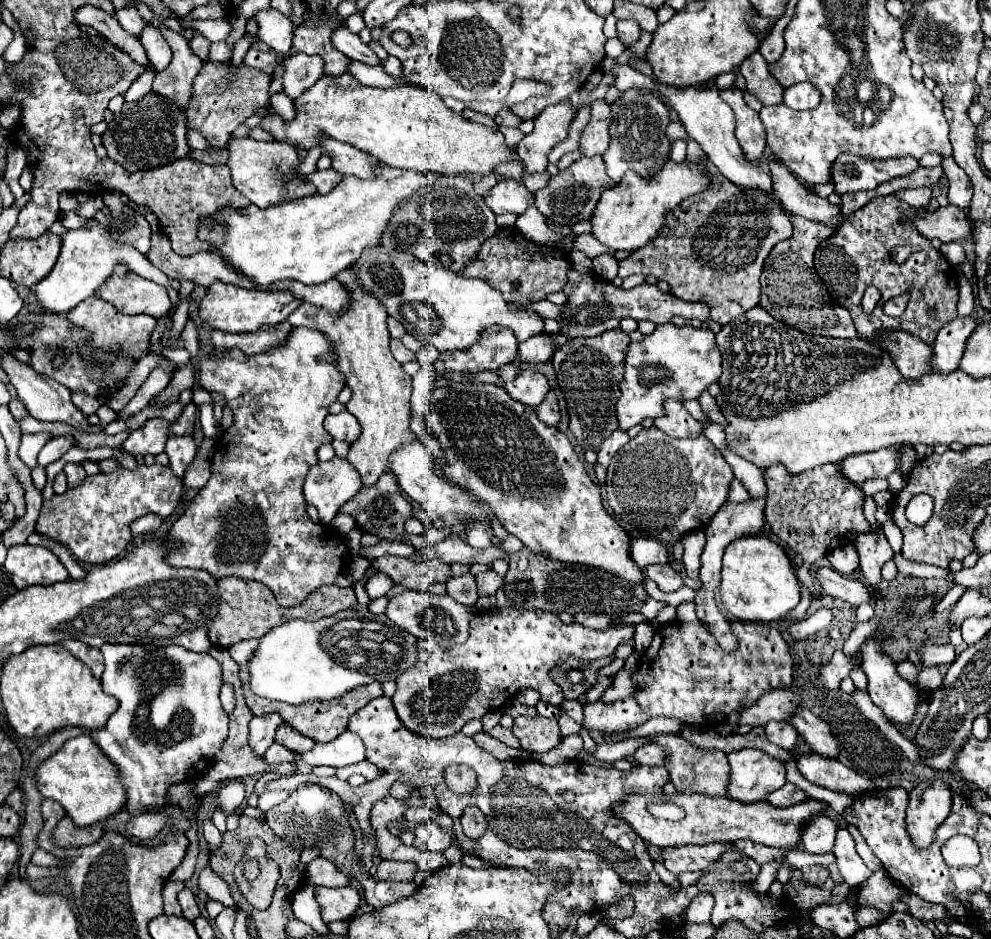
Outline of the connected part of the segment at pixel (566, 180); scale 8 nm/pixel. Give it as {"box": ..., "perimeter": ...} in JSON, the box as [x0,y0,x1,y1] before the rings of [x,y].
{"box":[533,155,615,225],"perimeter":[[[593,155],[593,157],[583,157],[579,161],[575,161],[571,167],[559,171],[557,175],[553,175],[547,181],[547,187],[539,189],[533,197],[535,197],[535,207],[551,221],[555,221],[557,225],[573,225],[579,221],[587,221],[593,215],[593,209],[601,197],[601,193],[609,187],[613,187],[615,183],[609,179],[609,175],[605,173],[605,163],[601,155]]]}

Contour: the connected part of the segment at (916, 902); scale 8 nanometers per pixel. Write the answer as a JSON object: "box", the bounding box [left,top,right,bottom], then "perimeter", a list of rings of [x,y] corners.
{"box":[901,895,949,923],"perimeter":[[[903,895],[901,901],[907,905],[907,913],[909,913],[911,917],[923,921],[923,923],[931,923],[933,919],[941,919],[943,923],[949,923],[949,921],[945,919],[947,915],[943,913],[941,905],[933,905],[933,903],[929,903],[929,901],[921,901],[917,895]]]}

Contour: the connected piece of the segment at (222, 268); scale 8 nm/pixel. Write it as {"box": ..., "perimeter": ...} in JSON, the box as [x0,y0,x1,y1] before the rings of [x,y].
{"box":[147,233,253,289],"perimeter":[[[153,233],[147,259],[157,269],[161,269],[169,279],[193,281],[203,287],[209,287],[215,281],[223,281],[237,287],[253,289],[253,285],[243,275],[237,275],[235,271],[231,271],[227,263],[223,263],[223,259],[213,251],[203,251],[191,257],[175,255],[169,239],[163,233]]]}

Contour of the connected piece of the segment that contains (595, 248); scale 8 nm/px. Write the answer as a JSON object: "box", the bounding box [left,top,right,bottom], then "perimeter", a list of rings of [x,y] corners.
{"box":[575,235,615,259],"perimeter":[[[581,235],[581,237],[577,237],[577,241],[575,241],[575,247],[577,247],[579,251],[583,251],[585,255],[589,255],[591,259],[593,259],[593,257],[597,257],[597,255],[600,254],[615,254],[613,249],[609,249],[609,247],[603,247],[599,241],[591,239],[591,235]]]}

